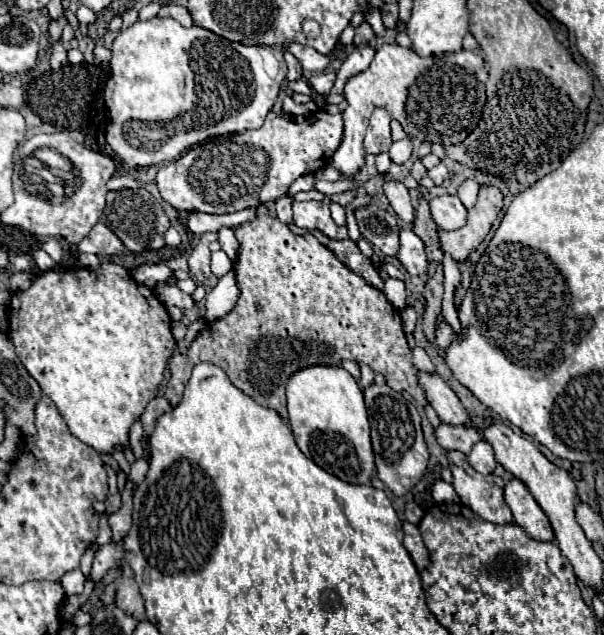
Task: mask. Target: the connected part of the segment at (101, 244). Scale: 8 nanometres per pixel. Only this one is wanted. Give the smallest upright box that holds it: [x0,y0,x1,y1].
[68,222,126,256]

